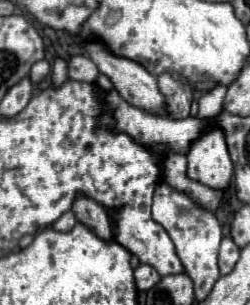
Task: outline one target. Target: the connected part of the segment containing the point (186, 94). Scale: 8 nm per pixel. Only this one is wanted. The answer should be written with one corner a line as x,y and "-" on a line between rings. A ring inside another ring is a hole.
171,74
159,76
159,88
169,104
171,118
187,118
193,102
193,92
189,84
183,84
181,80
173,78

